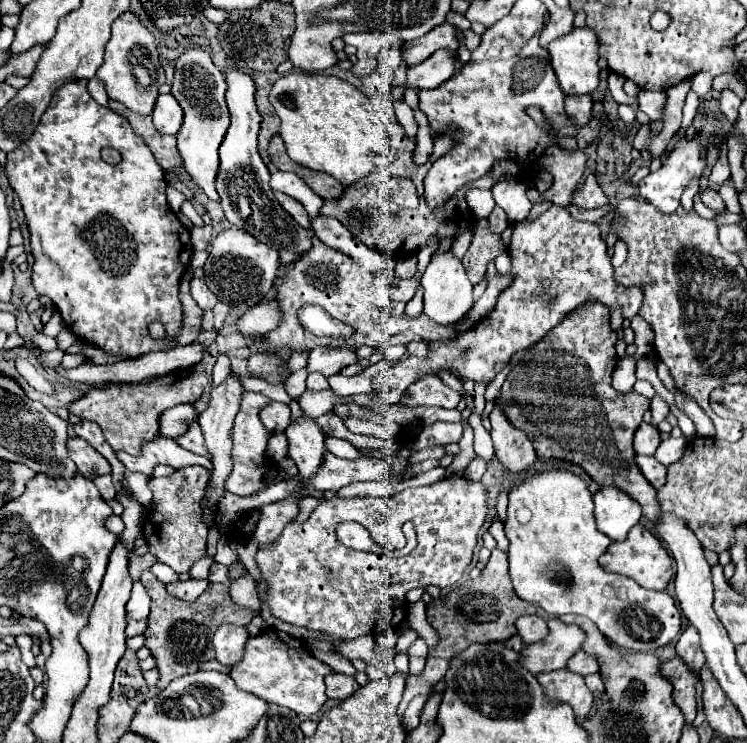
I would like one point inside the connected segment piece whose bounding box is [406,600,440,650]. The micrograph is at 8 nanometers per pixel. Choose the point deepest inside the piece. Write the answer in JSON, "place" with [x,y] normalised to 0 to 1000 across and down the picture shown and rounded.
{"place":[557,825]}

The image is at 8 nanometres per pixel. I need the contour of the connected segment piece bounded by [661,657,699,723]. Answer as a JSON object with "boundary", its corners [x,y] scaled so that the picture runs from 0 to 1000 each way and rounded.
{"boundary":[[[898,887],[885,895],[885,906],[901,919],[901,941],[912,952],[917,970],[928,973],[933,960],[933,943],[930,943],[930,922],[936,917],[936,906],[925,903],[912,887]]]}

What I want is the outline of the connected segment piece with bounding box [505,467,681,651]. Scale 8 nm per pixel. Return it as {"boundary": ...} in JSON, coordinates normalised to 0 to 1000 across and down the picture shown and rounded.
{"boundary":[[[746,629],[705,639],[681,664],[676,717],[681,725],[681,777],[695,806],[719,814],[738,828],[770,825],[788,830],[821,868],[839,876],[874,876],[890,871],[909,852],[912,825],[904,814],[904,806],[893,795],[866,795],[847,779],[813,771],[802,763],[799,752],[815,736],[818,725],[799,715],[791,661],[775,639]]]}

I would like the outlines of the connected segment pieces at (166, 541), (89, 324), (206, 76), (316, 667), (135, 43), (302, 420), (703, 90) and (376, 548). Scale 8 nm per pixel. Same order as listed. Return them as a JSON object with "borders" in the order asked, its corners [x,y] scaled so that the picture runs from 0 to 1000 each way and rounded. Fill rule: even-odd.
{"borders":[[[[258,626],[232,637],[226,642],[202,645],[199,655],[210,674],[210,688],[202,688],[191,707],[194,728],[202,744],[237,771],[253,771],[253,766],[277,744],[277,709],[269,704],[269,672],[274,669],[280,634],[269,626]]],[[[98,106],[92,112],[84,112],[84,117],[74,120],[74,128],[71,128],[63,149],[58,152],[44,184],[36,192],[31,192],[25,201],[20,201],[17,206],[9,209],[7,236],[9,236],[12,249],[17,252],[17,257],[23,260],[28,276],[31,276],[33,297],[36,297],[36,306],[41,314],[41,341],[47,349],[47,354],[44,354],[44,386],[52,397],[60,397],[71,405],[71,410],[82,421],[90,440],[98,448],[103,448],[108,456],[114,456],[124,464],[133,464],[138,472],[143,472],[149,478],[183,480],[194,472],[221,472],[221,470],[234,467],[232,454],[240,448],[240,440],[245,432],[242,405],[237,400],[240,397],[240,378],[242,378],[245,367],[253,362],[253,349],[256,349],[256,338],[258,338],[256,324],[253,324],[253,311],[242,303],[234,284],[229,284],[229,279],[224,273],[218,227],[213,225],[213,219],[207,219],[207,209],[202,209],[202,201],[186,187],[186,182],[181,182],[181,176],[175,174],[170,160],[165,160],[162,155],[157,155],[146,144],[133,141],[116,125],[116,106]],[[141,198],[157,201],[162,206],[162,217],[157,222],[146,222],[135,214],[135,203]],[[205,432],[216,432],[224,440],[224,454],[218,459],[205,459],[197,451],[197,437]]],[[[256,66],[234,82],[234,106],[229,128],[245,144],[245,171],[237,179],[237,203],[245,214],[245,227],[266,249],[280,268],[293,271],[288,253],[293,195],[307,171],[307,149],[301,141],[304,109],[301,101],[285,87],[282,77],[272,66]]],[[[352,849],[331,860],[328,882],[309,903],[309,911],[320,927],[336,930],[360,946],[379,949],[403,965],[416,965],[438,941],[432,914],[440,906],[446,906],[446,900],[424,890],[403,860],[379,849]]],[[[167,15],[151,31],[151,50],[141,63],[141,85],[133,90],[130,104],[141,112],[146,133],[162,136],[175,149],[189,155],[205,149],[210,117],[221,112],[221,98],[218,90],[213,87],[213,69],[205,44],[191,34],[191,28],[178,15]]],[[[403,559],[400,564],[390,567],[379,583],[387,596],[384,615],[395,620],[395,626],[400,629],[400,639],[406,645],[414,645],[416,639],[422,639],[435,607],[435,585],[430,580],[430,572],[419,561]]],[[[936,98],[928,104],[928,114],[925,120],[933,125],[933,128],[946,128],[952,120],[954,120],[954,104],[946,101],[946,98]]],[[[456,704],[451,709],[451,725],[473,739],[497,742],[497,744],[513,744],[510,734],[502,734],[502,728],[494,723],[494,715],[483,704]]]]}

